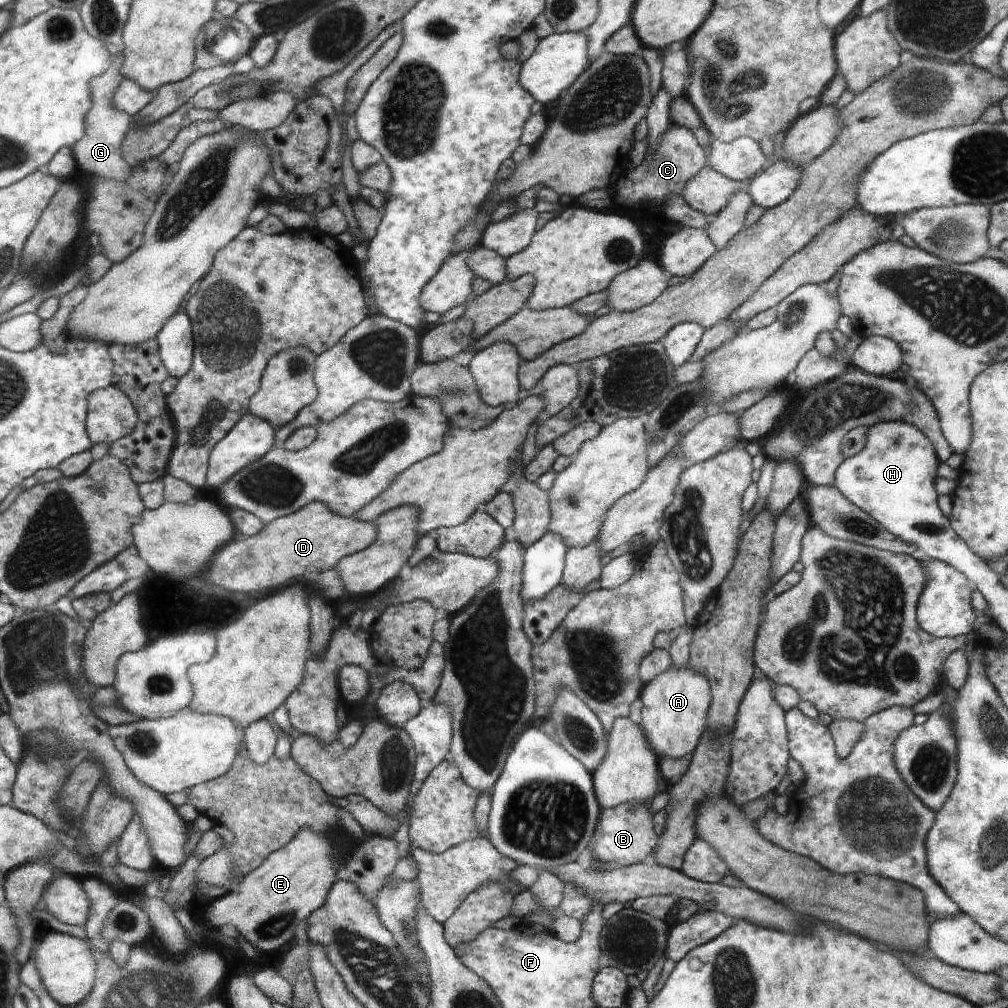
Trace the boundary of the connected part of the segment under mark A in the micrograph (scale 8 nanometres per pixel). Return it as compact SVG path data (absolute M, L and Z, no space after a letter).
M670 666L658 674L642 690L642 720L640 728L645 732L650 748L658 752L660 759L684 759L692 755L701 744L708 730L709 708L712 706L712 686L706 676L698 676L690 668Z

